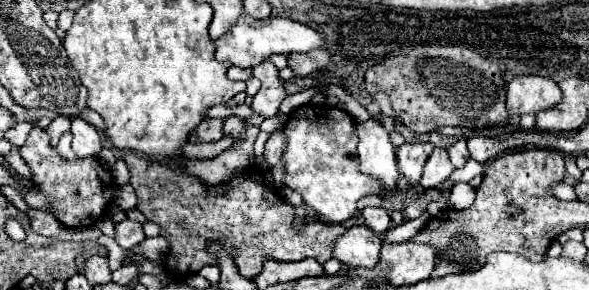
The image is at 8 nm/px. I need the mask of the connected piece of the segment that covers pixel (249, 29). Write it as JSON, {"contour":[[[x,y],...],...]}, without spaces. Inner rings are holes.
{"contour":[[[241,16],[237,24],[215,42],[215,56],[219,62],[229,62],[231,66],[241,66],[249,68],[255,66],[263,60],[267,60],[273,54],[291,54],[291,52],[301,52],[307,54],[315,48],[325,48],[325,38],[315,32],[313,28],[293,22],[289,18],[265,18],[265,20],[255,20],[249,16]]]}

